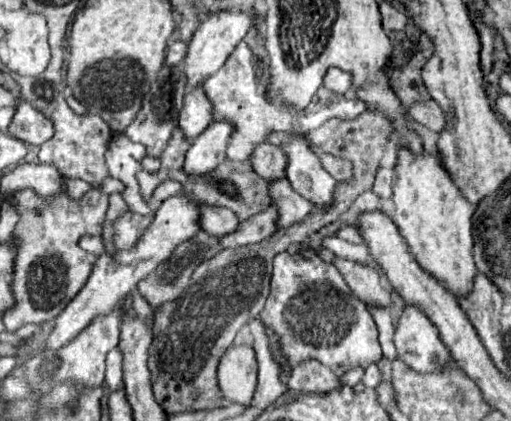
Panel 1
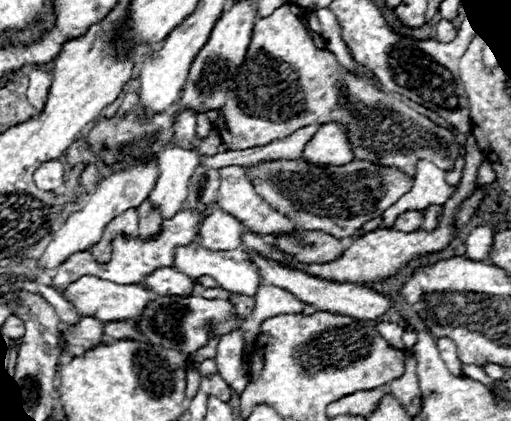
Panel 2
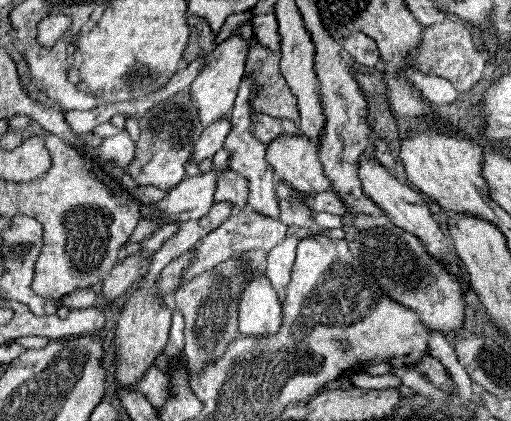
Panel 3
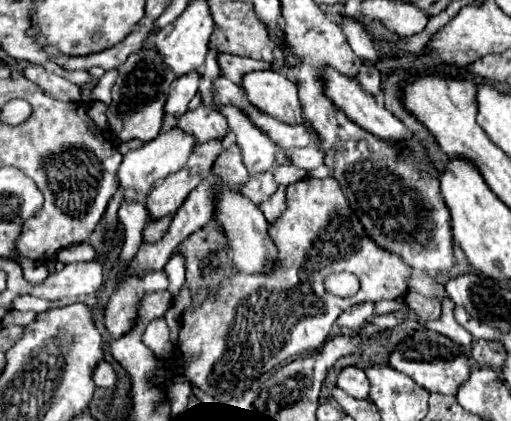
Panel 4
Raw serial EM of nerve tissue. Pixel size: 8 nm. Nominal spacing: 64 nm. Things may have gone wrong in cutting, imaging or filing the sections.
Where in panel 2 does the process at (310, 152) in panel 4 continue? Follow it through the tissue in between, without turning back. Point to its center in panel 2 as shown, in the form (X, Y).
(203, 125)

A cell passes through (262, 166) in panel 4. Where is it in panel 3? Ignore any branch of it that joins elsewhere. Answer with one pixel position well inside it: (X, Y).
(246, 156)

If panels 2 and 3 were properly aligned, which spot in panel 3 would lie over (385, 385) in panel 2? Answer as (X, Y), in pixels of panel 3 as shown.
(32, 278)

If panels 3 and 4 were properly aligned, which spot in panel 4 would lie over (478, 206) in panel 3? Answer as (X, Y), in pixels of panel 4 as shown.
(463, 133)

